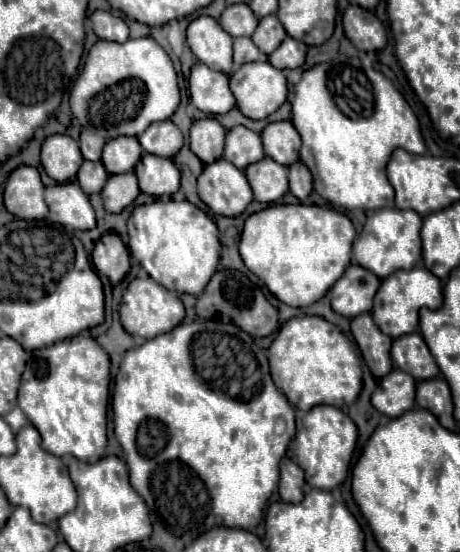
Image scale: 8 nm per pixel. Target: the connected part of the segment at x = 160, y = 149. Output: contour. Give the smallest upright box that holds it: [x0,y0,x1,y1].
[138,119,184,157]

